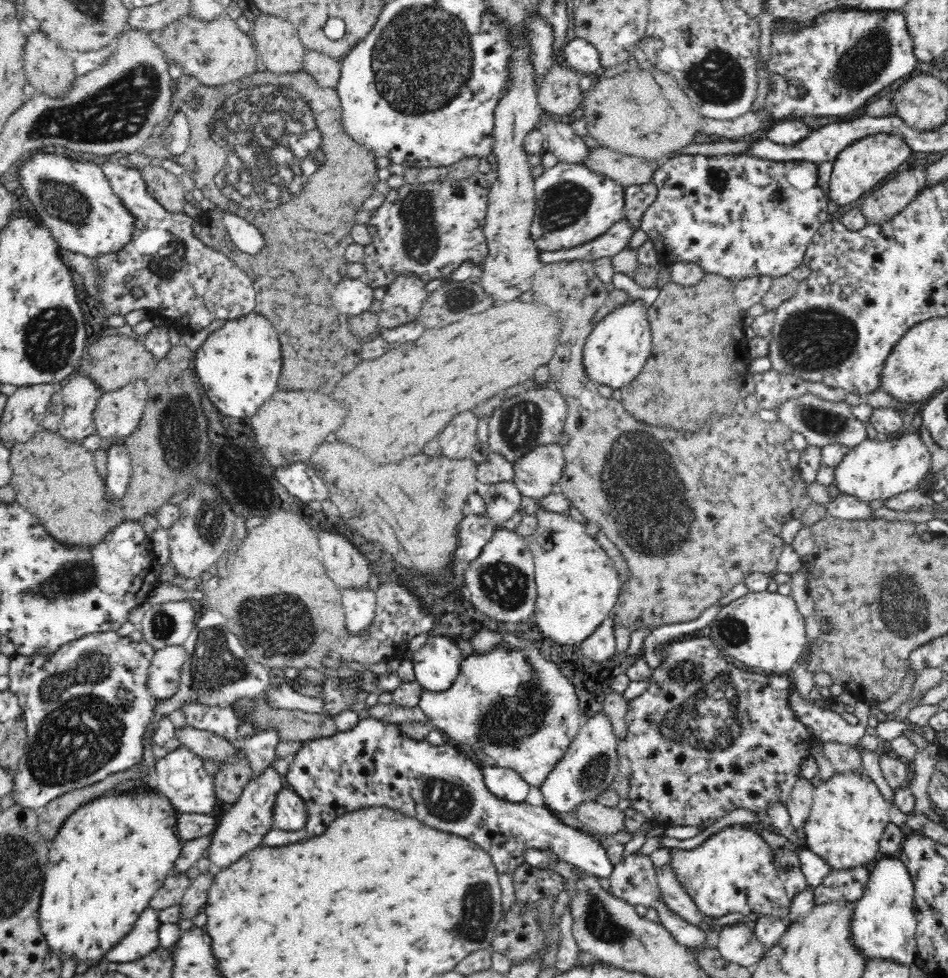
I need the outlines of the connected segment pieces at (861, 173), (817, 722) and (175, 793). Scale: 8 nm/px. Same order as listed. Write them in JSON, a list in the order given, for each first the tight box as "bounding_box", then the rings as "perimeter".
[{"bounding_box":[827,132,913,205],"perimeter":[[[877,132],[861,138],[843,148],[835,157],[827,198],[840,205],[856,202],[864,192],[870,192],[888,174],[898,170],[898,167],[904,164],[913,153],[908,141],[898,133]]]},{"bounding_box":[788,689,868,747],"perimeter":[[[795,689],[788,697],[788,706],[792,709],[796,721],[802,723],[812,738],[818,740],[838,740],[855,747],[868,727],[859,723],[856,726],[850,726],[838,712],[815,706]]]},{"bounding_box":[153,745,218,814],"perimeter":[[[180,745],[178,749],[155,762],[153,785],[170,799],[177,812],[212,814],[218,808],[213,776],[202,767],[203,759]]]}]

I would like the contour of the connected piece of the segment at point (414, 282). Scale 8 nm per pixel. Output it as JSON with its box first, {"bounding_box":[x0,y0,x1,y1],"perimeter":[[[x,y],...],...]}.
{"bounding_box":[378,276,429,328],"perimeter":[[[400,276],[400,278],[396,278],[387,287],[382,300],[382,310],[378,314],[380,328],[392,328],[417,319],[422,302],[429,294],[424,290],[425,285],[419,278],[412,278],[411,276]]]}

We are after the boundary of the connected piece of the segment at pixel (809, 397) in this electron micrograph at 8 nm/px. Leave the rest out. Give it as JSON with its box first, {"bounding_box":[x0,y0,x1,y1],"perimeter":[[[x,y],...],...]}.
{"bounding_box":[774,393,866,447],"perimeter":[[[802,393],[780,401],[774,408],[777,420],[794,433],[801,434],[810,447],[828,444],[844,444],[855,447],[866,439],[866,429],[862,422],[852,415],[852,407],[846,401],[830,401],[818,397],[816,393]]]}

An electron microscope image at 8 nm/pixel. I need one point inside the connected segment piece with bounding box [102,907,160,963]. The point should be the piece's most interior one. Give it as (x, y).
(143, 938)

